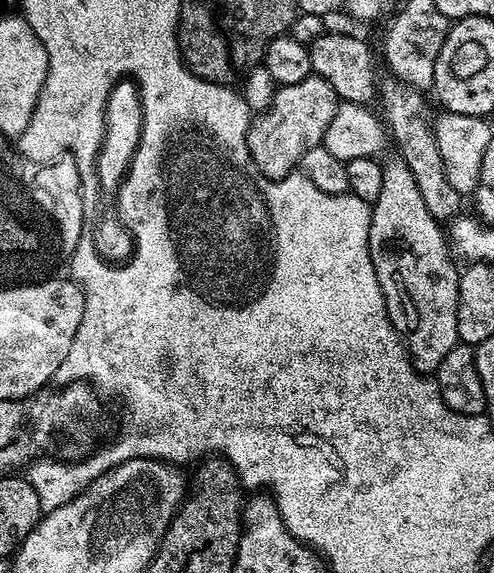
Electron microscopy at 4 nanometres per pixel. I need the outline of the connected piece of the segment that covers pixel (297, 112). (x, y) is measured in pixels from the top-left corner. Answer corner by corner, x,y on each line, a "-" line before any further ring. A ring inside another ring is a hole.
315,74
307,76
302,82
277,87
270,110
257,115
248,127
248,145
252,160
261,174
269,176
271,180
282,180
293,175
302,154
323,145
326,130
334,122
337,103
334,86

